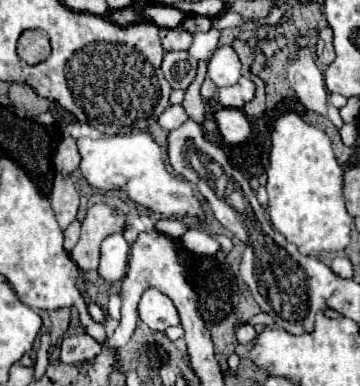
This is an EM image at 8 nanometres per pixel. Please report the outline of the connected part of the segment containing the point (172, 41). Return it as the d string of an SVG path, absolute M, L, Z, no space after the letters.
M182 27L176 29L160 29L160 41L164 51L180 51L192 45L192 35Z

